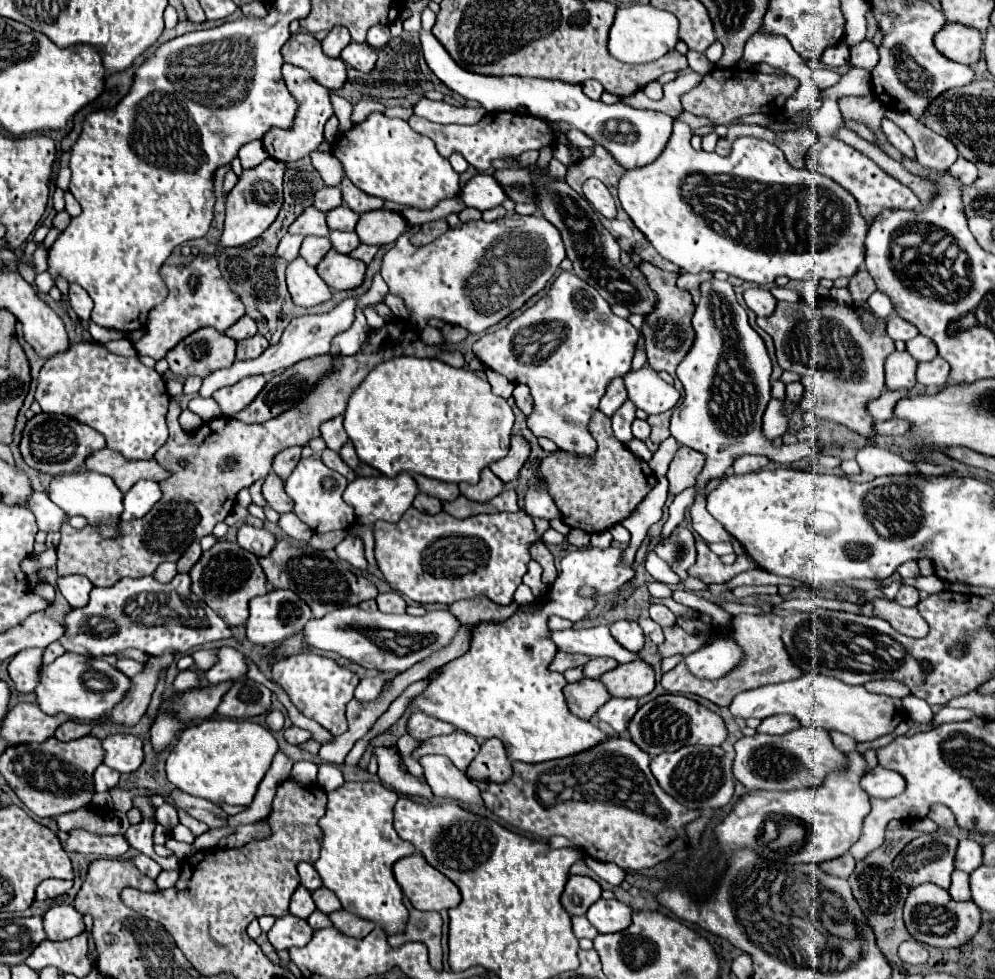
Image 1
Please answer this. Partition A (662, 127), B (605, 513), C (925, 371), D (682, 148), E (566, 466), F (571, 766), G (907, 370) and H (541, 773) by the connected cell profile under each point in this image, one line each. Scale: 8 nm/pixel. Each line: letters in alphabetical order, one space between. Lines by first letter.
A
B E
C
D
F H
G

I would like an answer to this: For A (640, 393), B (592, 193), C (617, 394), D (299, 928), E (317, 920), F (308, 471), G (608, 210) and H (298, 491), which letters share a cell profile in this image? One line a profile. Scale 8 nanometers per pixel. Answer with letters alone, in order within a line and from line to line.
A
B G
C
D
E
F H

